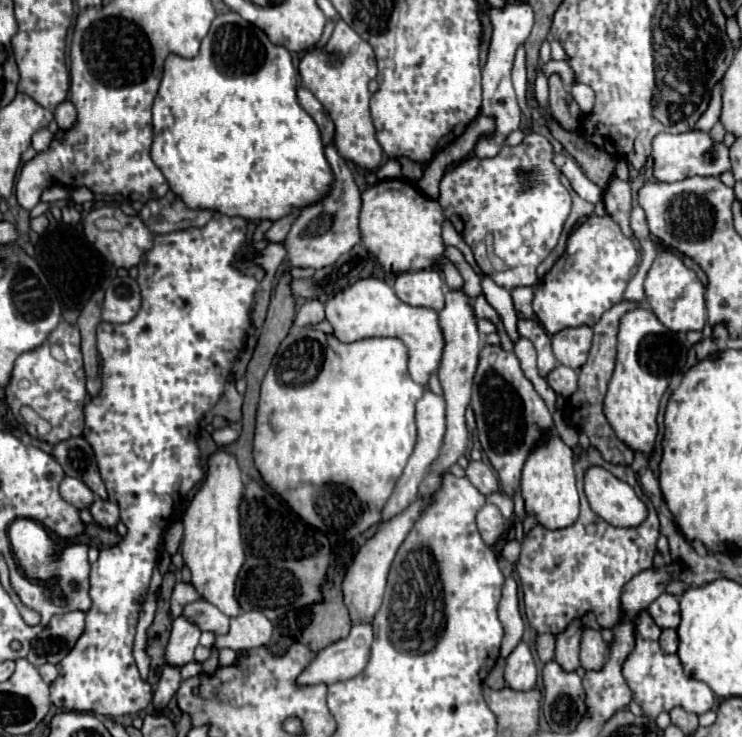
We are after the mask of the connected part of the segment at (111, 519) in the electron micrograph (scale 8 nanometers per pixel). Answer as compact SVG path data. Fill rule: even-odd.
M96 499L90 507L90 513L94 517L94 521L100 525L100 527L106 527L106 529L114 529L116 523L120 521L120 513L118 513L118 505L112 503L112 501L104 501L104 499Z

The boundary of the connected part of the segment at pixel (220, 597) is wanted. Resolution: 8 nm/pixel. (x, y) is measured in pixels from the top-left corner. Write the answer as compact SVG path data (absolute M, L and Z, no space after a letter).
M224 449L208 457L206 477L200 483L184 513L184 541L182 557L192 571L192 583L198 593L216 605L228 617L240 615L240 605L234 597L234 583L244 565L244 549L240 537L240 503L244 495L244 481L236 457Z

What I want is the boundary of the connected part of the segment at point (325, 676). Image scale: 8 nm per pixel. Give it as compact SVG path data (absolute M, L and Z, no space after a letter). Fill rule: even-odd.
M368 623L354 625L346 639L332 643L330 647L322 649L316 655L316 659L298 677L298 683L332 685L336 681L346 681L360 675L368 665L370 645L372 645L372 625Z

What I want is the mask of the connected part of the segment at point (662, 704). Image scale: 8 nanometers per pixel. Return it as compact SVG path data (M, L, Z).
M636 619L634 635L636 635L636 647L632 649L632 655L628 655L630 659L624 661L622 675L632 691L634 701L640 705L644 713L648 713L648 717L658 717L658 713L670 711L674 707L684 707L690 713L702 715L714 707L716 699L710 687L702 681L688 677L682 671L678 655L664 655L660 651L660 645L658 645L660 627L656 627L652 619Z

